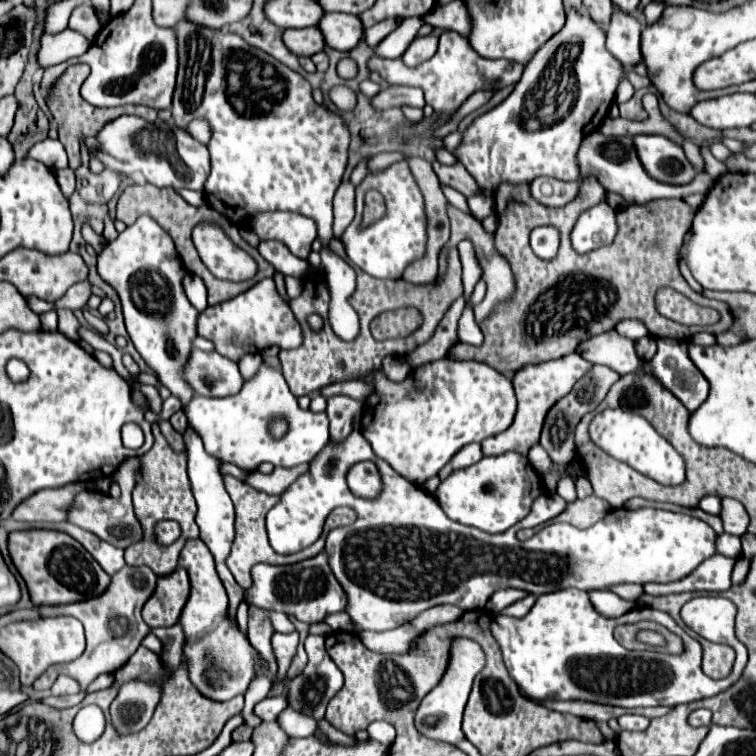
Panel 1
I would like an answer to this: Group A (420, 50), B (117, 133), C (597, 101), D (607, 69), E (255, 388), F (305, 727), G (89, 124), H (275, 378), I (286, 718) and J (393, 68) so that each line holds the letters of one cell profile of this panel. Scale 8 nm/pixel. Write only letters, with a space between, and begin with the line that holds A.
A
B
C D
E H
F I
G
J

